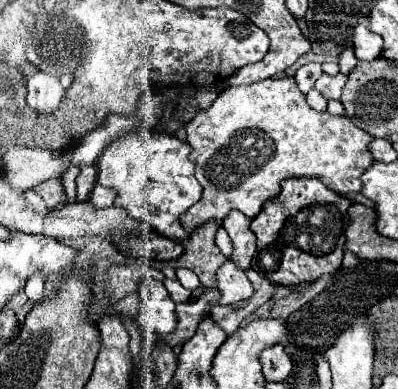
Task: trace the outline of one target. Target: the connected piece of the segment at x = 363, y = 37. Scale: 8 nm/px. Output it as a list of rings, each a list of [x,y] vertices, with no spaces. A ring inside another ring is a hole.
[[[368,16],[360,18],[354,30],[354,54],[358,60],[376,60],[382,50],[382,38],[368,30]]]

